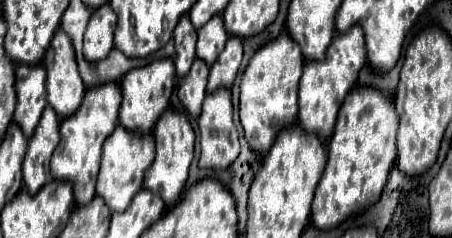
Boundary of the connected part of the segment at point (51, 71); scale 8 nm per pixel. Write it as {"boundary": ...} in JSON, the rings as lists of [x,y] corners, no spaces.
{"boundary":[[[60,28],[54,32],[54,38],[44,54],[44,64],[48,72],[48,102],[60,118],[66,118],[76,112],[86,86],[78,72],[74,46]]]}

